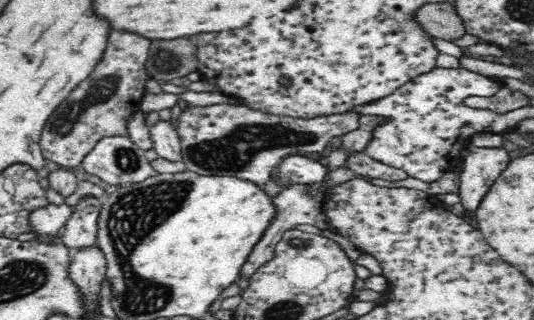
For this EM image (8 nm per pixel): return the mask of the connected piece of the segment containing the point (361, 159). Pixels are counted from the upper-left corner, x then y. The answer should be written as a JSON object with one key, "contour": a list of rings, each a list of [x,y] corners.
{"contour":[[[343,149],[347,152],[347,161],[345,167],[352,169],[359,176],[367,179],[383,179],[383,181],[403,181],[409,176],[406,171],[385,165],[375,159],[369,157],[364,151],[350,151],[350,149]]]}

